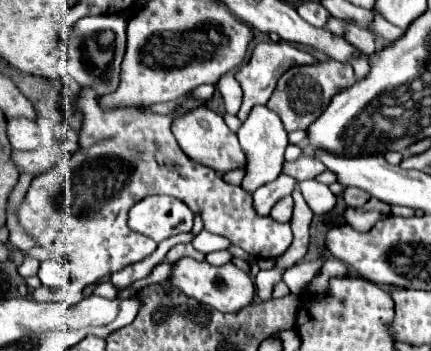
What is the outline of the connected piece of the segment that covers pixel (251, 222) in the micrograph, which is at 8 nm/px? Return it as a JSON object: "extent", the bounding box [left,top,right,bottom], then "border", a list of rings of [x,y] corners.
{"extent":[16,89,292,289],"border":[[[82,89],[82,97],[78,99],[78,105],[82,107],[82,113],[84,113],[82,131],[80,131],[80,139],[78,139],[78,145],[80,145],[78,151],[72,153],[72,157],[70,157],[66,163],[56,163],[52,169],[48,169],[48,171],[44,171],[42,175],[34,177],[32,183],[30,183],[30,187],[28,187],[28,193],[26,193],[24,201],[22,201],[22,203],[18,205],[18,209],[16,209],[16,217],[18,217],[20,227],[36,241],[38,247],[42,247],[42,249],[46,249],[46,251],[50,253],[50,259],[62,263],[62,265],[68,269],[70,285],[76,285],[76,287],[84,289],[86,285],[92,285],[92,283],[96,283],[96,281],[100,281],[100,279],[104,279],[104,277],[108,277],[108,275],[112,275],[112,273],[116,273],[116,271],[122,271],[124,267],[128,267],[128,265],[132,265],[132,263],[138,263],[138,261],[142,261],[142,259],[146,259],[150,253],[154,253],[156,243],[154,243],[154,241],[148,241],[144,235],[132,233],[132,231],[128,229],[128,225],[126,225],[130,207],[132,207],[136,201],[142,201],[142,199],[148,197],[148,195],[162,195],[162,193],[164,193],[164,195],[172,195],[172,197],[184,201],[194,213],[200,213],[200,215],[202,215],[202,221],[204,221],[204,229],[206,229],[206,231],[226,237],[232,245],[242,247],[246,253],[250,253],[250,255],[254,255],[254,257],[274,259],[274,257],[282,255],[282,253],[290,247],[290,243],[292,243],[290,223],[276,223],[272,217],[260,217],[260,215],[256,215],[254,209],[252,209],[252,197],[250,197],[248,193],[244,193],[244,189],[224,183],[224,181],[220,179],[220,175],[218,175],[214,169],[208,169],[208,167],[204,167],[204,165],[200,165],[200,163],[188,159],[188,157],[182,153],[182,149],[176,145],[176,139],[174,139],[174,135],[172,135],[172,131],[170,131],[170,123],[172,123],[172,117],[174,117],[176,113],[172,113],[172,115],[152,115],[152,113],[142,113],[140,109],[126,109],[126,111],[122,109],[122,111],[104,113],[104,111],[98,107],[98,97],[92,93],[92,89]]]}

